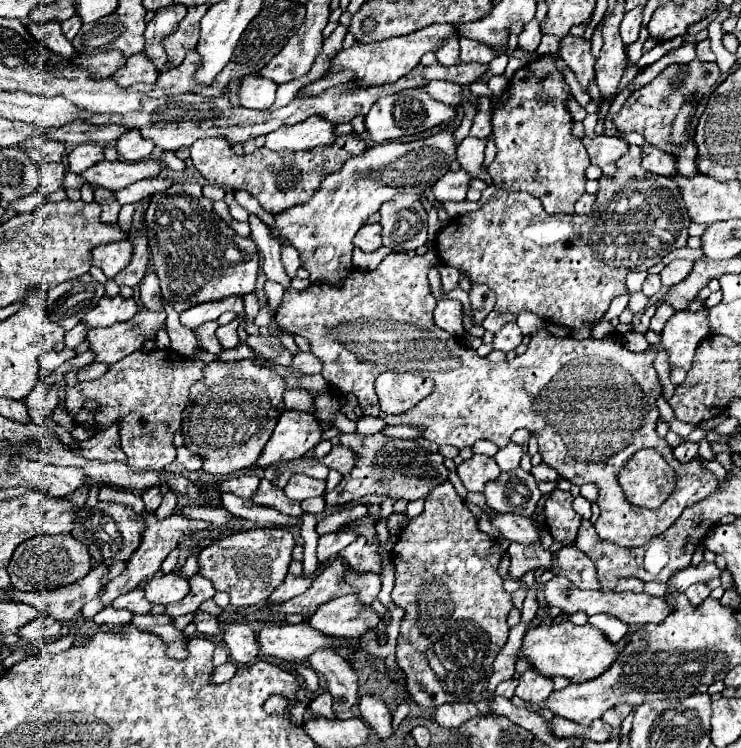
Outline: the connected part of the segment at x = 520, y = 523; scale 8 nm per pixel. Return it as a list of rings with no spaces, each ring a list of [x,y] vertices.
[[[498,511],[490,513],[490,523],[494,527],[500,529],[502,537],[506,537],[508,541],[518,541],[518,543],[534,543],[538,541],[538,531],[534,529],[534,525],[530,523],[528,517],[520,517],[520,515],[500,515]]]

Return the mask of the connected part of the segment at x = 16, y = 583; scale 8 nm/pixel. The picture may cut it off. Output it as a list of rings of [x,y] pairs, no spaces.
[[[58,533],[58,535],[32,537],[20,543],[6,569],[14,589],[28,591],[28,585],[30,585],[32,589],[44,591],[44,589],[56,589],[82,579],[92,569],[92,563],[90,563],[88,547],[84,543],[76,541],[70,533]]]

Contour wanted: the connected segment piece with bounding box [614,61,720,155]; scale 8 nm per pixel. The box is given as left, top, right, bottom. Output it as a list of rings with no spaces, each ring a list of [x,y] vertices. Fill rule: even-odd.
[[[692,61],[686,65],[668,65],[652,83],[634,91],[626,99],[624,107],[614,117],[614,125],[620,131],[636,131],[636,133],[644,135],[644,139],[650,145],[654,145],[656,149],[674,155],[678,151],[678,147],[670,143],[670,135],[672,135],[672,123],[674,123],[678,111],[682,109],[684,103],[692,103],[694,113],[696,113],[696,107],[702,101],[704,93],[708,93],[716,85],[718,77],[720,77],[720,67],[716,63]]]

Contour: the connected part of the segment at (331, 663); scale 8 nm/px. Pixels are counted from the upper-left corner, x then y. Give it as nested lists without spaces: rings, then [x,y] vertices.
[[[314,651],[308,657],[308,663],[314,671],[322,673],[326,687],[332,693],[334,701],[356,705],[358,699],[358,677],[346,659],[340,659],[336,651]]]

